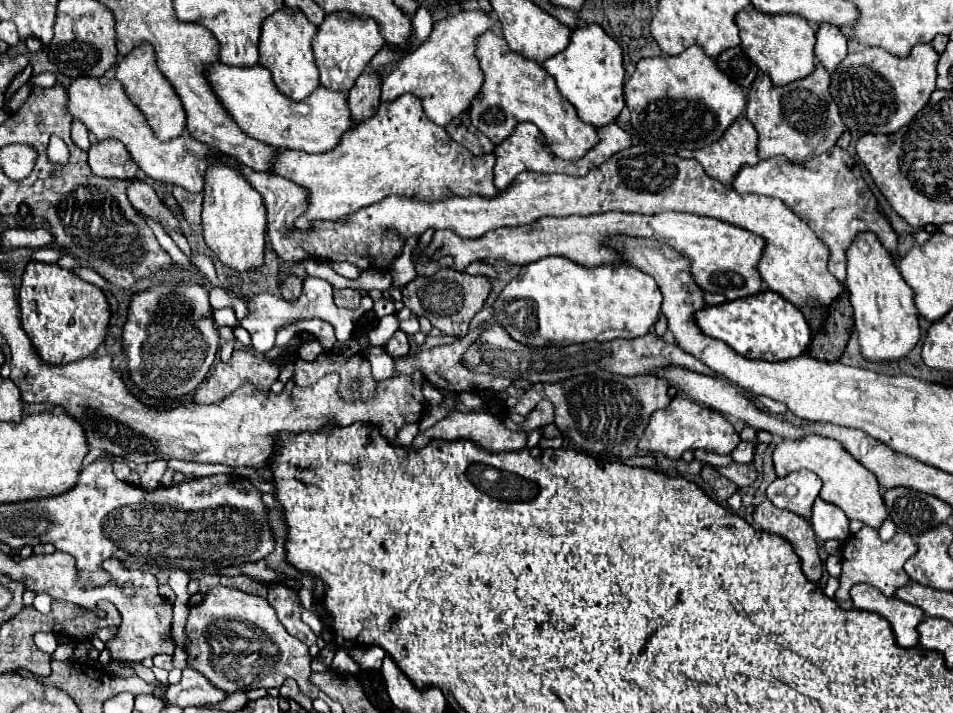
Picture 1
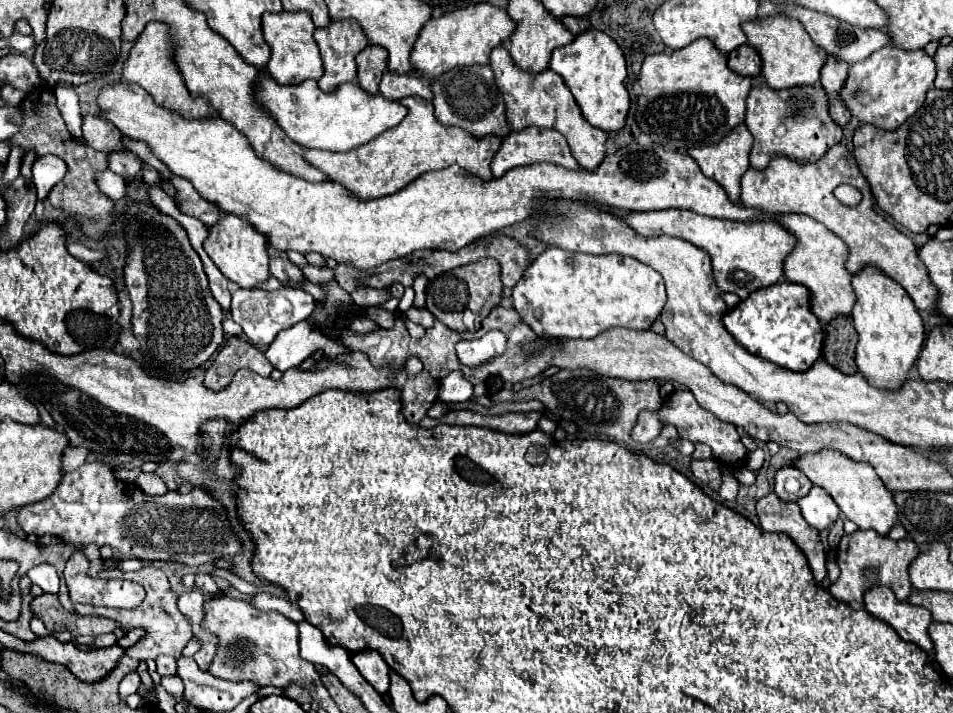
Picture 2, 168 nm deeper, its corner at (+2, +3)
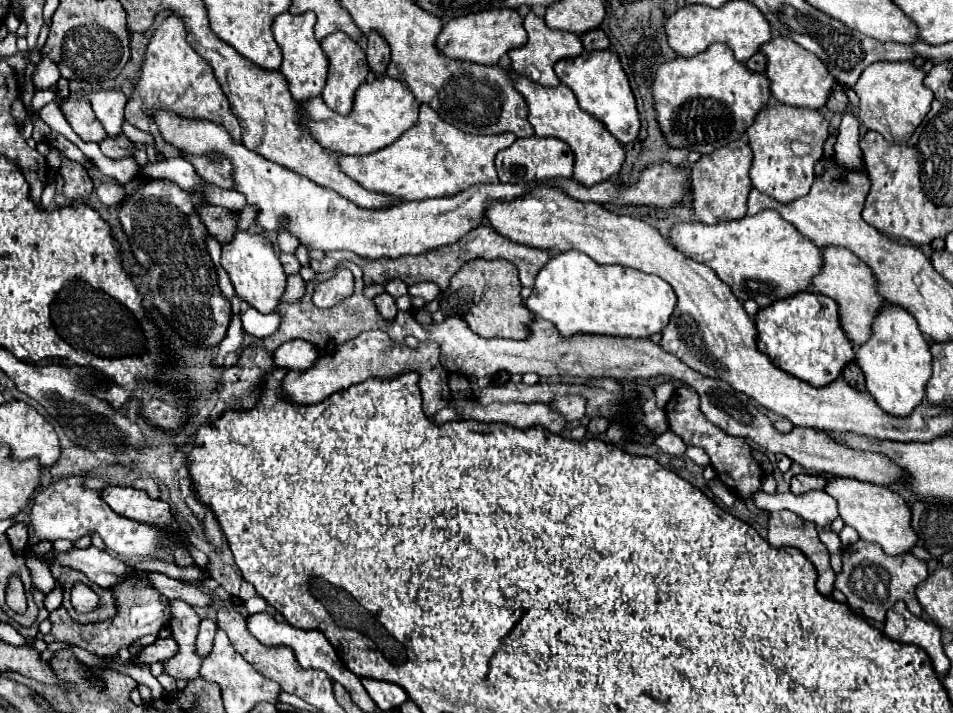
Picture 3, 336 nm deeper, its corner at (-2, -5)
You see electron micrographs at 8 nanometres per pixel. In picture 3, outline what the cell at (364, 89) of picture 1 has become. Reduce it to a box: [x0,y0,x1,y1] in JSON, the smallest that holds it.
[366,30,390,76]

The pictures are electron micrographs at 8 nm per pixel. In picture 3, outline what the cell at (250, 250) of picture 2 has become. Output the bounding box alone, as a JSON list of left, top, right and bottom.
[222,232,286,312]

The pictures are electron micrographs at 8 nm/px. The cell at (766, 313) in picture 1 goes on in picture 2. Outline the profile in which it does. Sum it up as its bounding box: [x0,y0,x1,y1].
[722,282,824,370]

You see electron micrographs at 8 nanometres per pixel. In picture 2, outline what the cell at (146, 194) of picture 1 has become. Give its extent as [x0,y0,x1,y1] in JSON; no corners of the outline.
[108,152,140,180]

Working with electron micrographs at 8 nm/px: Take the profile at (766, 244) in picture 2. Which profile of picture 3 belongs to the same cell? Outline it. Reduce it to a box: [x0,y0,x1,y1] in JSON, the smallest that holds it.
[670,210,824,308]

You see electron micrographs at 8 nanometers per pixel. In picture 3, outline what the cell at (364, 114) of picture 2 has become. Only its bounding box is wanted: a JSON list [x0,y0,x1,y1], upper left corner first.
[302,76,420,154]

